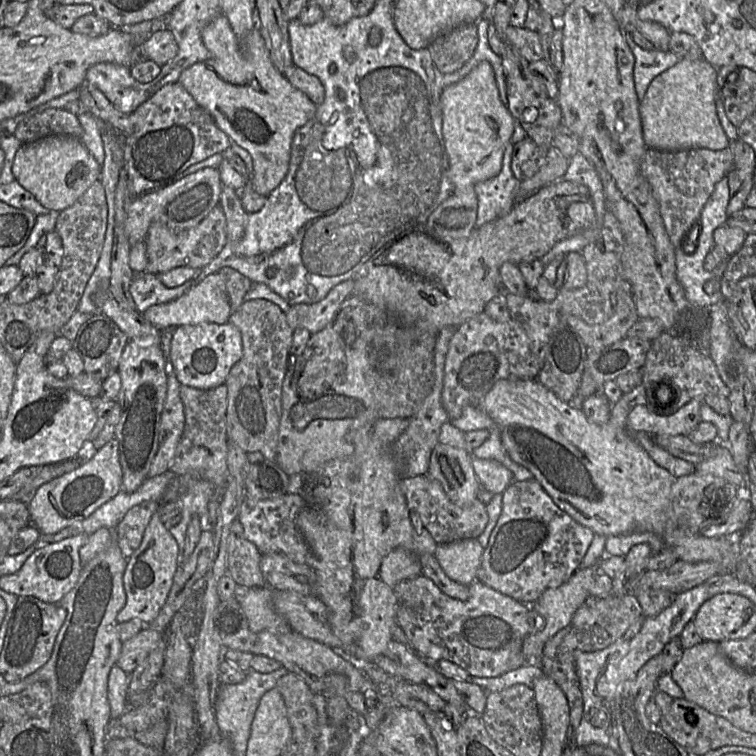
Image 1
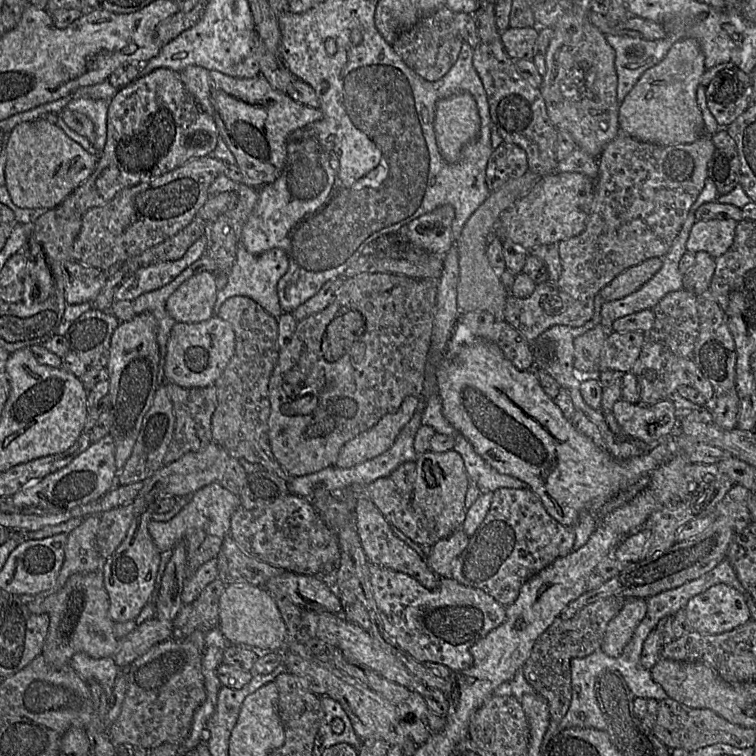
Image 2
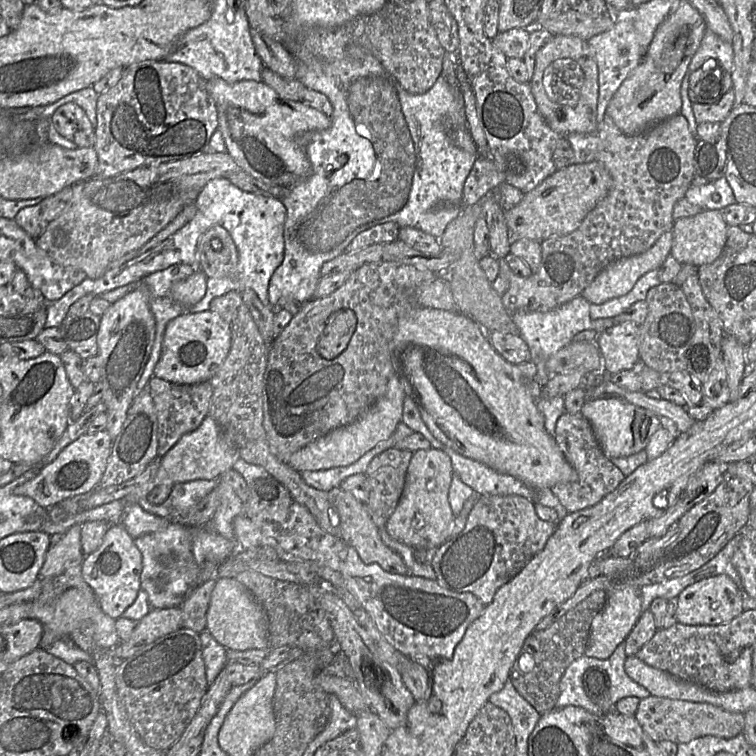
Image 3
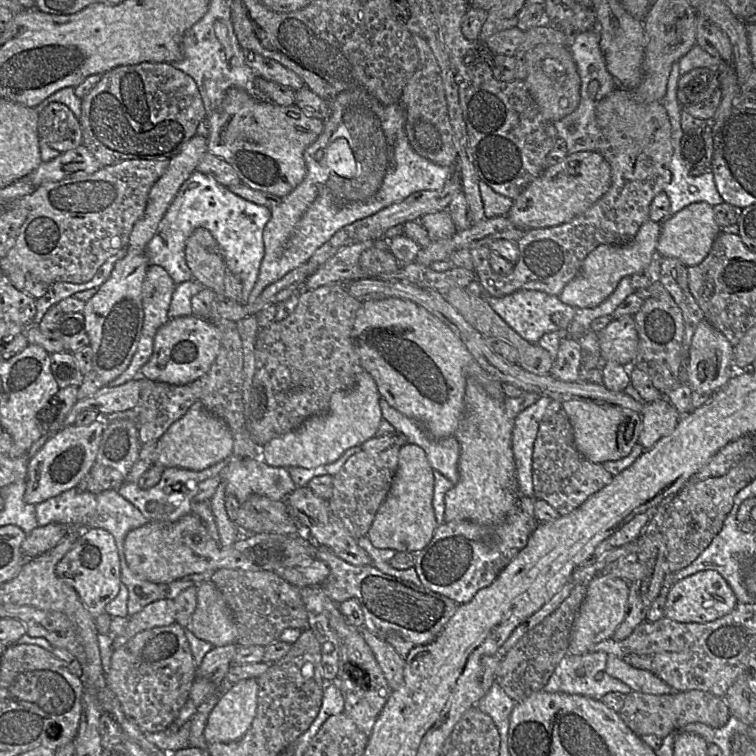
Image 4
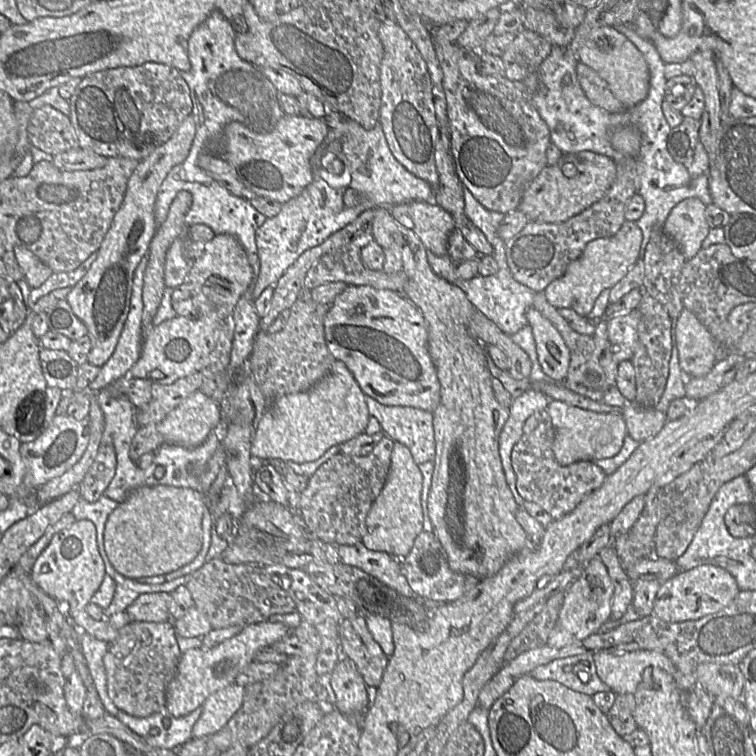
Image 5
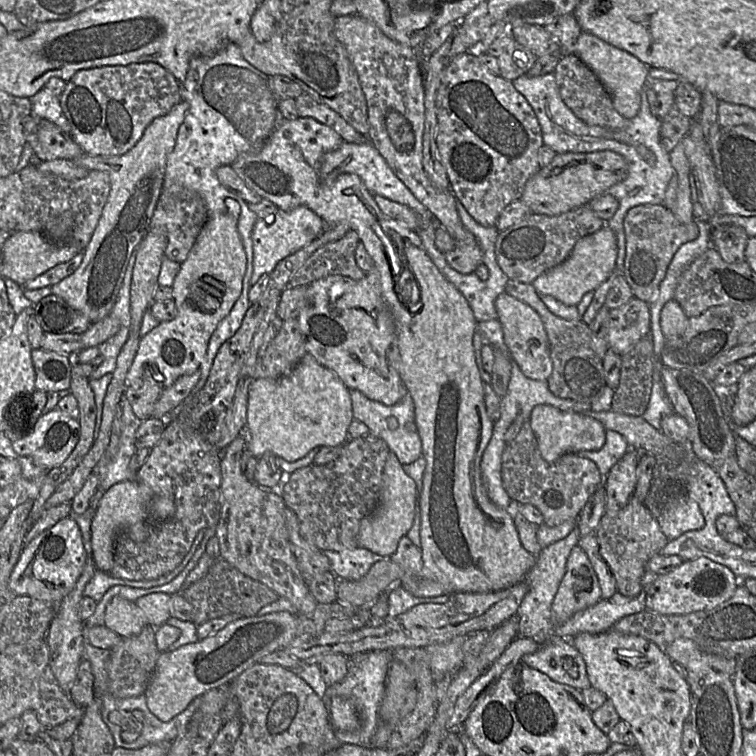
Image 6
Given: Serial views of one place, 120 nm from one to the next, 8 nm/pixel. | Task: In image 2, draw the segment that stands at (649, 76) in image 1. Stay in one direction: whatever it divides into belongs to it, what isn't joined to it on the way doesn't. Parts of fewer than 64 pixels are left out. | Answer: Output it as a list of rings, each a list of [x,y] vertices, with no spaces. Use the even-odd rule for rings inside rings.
[[[667,30],[665,38],[660,40],[646,40],[622,35],[606,36],[608,44],[615,51],[619,102],[632,90],[642,74],[658,64],[670,47],[681,38],[684,38],[684,33],[675,30]]]

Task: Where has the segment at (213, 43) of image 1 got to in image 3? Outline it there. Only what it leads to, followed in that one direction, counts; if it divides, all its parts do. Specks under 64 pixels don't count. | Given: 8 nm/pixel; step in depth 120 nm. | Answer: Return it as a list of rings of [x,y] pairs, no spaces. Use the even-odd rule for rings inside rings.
[[[213,78],[204,84],[217,109],[218,130],[224,138],[227,153],[244,172],[268,185],[281,187],[289,187],[309,175],[311,165],[296,143],[296,136],[304,131],[328,129],[330,117],[300,102],[282,99],[264,82],[228,83]]]

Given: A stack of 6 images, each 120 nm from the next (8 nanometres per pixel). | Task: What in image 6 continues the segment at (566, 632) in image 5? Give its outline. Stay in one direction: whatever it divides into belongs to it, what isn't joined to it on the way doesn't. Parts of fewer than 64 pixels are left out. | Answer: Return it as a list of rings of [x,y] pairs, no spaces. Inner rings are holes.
[[[575,546],[552,603],[554,627],[601,600],[598,577],[586,553]]]

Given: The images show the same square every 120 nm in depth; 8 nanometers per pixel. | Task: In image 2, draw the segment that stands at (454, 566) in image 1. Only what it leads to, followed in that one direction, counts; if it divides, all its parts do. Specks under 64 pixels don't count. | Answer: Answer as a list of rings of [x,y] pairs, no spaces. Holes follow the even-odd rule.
[[[462,528],[456,529],[447,538],[432,545],[426,558],[428,565],[440,577],[451,578],[452,564],[468,543],[469,536]]]

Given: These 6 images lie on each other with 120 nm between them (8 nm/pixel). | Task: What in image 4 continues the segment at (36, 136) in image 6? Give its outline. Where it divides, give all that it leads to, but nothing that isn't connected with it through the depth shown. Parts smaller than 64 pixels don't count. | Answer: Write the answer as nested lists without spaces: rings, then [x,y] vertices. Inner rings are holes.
[[[52,102],[38,113],[39,138],[60,153],[82,145],[78,119],[62,103]]]

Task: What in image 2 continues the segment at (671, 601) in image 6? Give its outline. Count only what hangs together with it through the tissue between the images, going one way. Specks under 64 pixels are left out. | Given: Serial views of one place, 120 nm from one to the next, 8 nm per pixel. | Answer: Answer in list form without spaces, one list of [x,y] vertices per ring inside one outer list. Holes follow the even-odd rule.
[[[726,584],[695,595],[683,610],[692,628],[703,635],[722,634],[752,619],[744,596]]]

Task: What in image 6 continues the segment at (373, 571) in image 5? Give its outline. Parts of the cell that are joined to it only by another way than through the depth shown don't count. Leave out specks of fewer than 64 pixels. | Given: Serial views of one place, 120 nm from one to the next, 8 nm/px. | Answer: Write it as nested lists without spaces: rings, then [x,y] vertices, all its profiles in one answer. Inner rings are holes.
[[[358,546],[354,549],[347,549],[347,550],[324,550],[322,551],[326,554],[326,556],[330,559],[331,562],[331,570],[333,573],[337,576],[338,579],[348,579],[348,580],[359,580],[362,577],[364,577],[372,565],[377,562],[382,560],[383,558],[389,558],[389,557],[384,557],[379,554],[376,554],[366,548],[363,548],[361,546]]]

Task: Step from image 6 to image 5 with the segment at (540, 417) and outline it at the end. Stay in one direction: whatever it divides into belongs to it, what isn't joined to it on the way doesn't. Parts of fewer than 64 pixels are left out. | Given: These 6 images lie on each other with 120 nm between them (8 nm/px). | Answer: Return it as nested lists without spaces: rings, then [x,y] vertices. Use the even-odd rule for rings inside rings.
[[[552,400],[545,412],[549,415],[555,431],[553,453],[556,461],[563,466],[581,460],[611,458],[619,453],[624,438],[628,435],[622,414],[584,410],[559,400]]]

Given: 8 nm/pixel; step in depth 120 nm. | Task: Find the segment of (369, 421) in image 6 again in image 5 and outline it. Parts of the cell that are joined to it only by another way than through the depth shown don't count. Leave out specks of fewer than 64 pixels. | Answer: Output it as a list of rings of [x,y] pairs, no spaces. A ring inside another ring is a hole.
[[[366,396],[369,414],[382,428],[382,433],[406,446],[420,465],[433,462],[436,454],[433,414],[413,407],[383,405]]]

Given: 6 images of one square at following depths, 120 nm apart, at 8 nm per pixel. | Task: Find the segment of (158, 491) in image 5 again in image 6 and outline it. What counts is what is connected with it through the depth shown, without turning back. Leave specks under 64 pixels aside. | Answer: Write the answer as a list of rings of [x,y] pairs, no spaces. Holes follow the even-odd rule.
[[[137,480],[118,482],[103,493],[91,522],[92,558],[97,569],[110,572],[114,566],[115,543],[120,534],[125,534],[136,542],[143,542],[148,537],[145,517],[152,496],[151,489]]]

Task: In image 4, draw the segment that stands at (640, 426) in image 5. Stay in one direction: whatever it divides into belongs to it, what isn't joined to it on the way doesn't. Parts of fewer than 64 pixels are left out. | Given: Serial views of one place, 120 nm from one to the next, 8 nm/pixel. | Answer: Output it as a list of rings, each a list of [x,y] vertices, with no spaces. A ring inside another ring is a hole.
[[[666,399],[645,403],[642,412],[643,428],[638,444],[645,450],[652,448],[660,439],[675,430],[681,417]]]

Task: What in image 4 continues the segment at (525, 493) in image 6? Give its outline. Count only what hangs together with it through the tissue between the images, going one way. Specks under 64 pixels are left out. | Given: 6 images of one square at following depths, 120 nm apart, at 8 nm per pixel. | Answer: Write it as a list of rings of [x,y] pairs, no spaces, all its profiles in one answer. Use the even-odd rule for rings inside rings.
[[[564,411],[557,414],[552,412],[548,420],[541,422],[532,453],[534,500],[544,500],[563,516],[608,485],[613,477],[602,464],[593,463],[578,452],[574,444],[572,425]]]

